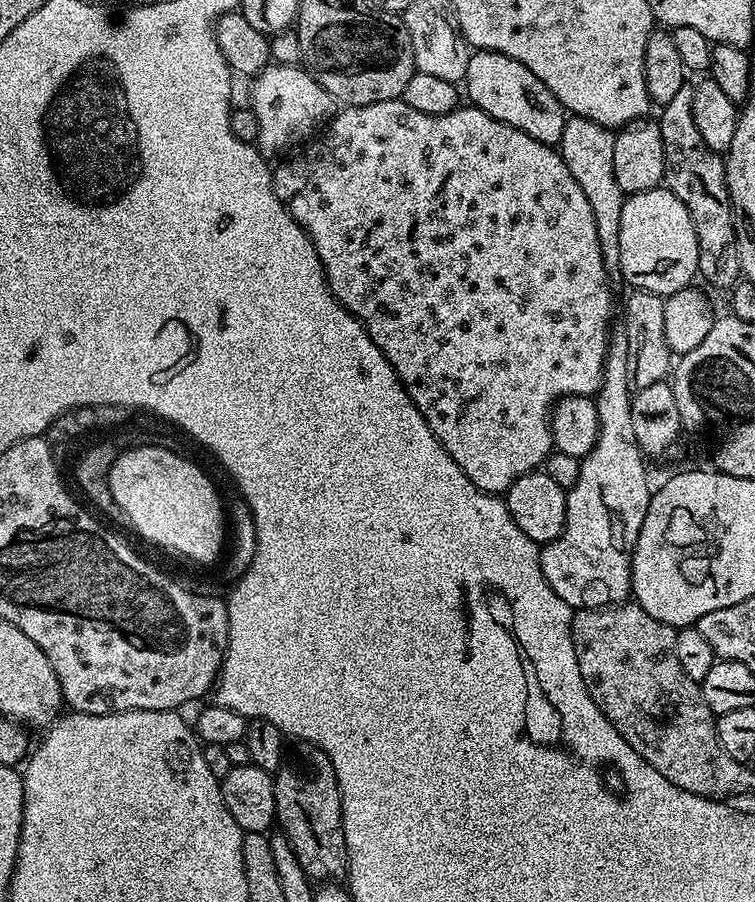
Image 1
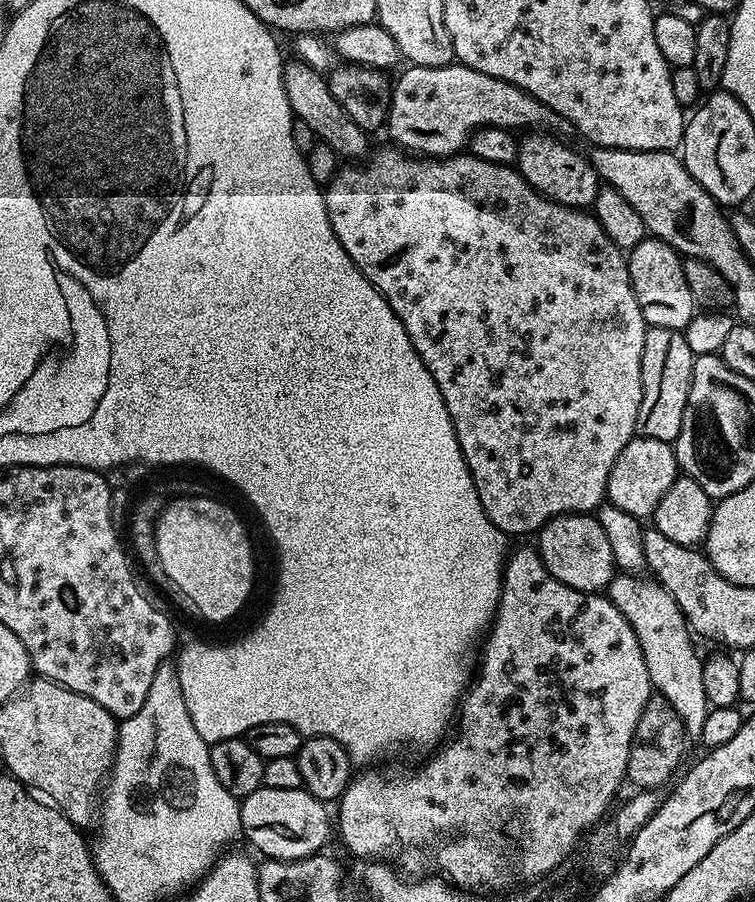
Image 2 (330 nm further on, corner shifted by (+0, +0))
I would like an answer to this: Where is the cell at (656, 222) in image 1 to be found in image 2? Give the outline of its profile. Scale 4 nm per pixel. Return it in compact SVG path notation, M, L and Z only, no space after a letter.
M645 238L627 253L628 273L644 323L654 328L678 328L683 330L698 311L698 305L686 286L684 260L666 242Z

